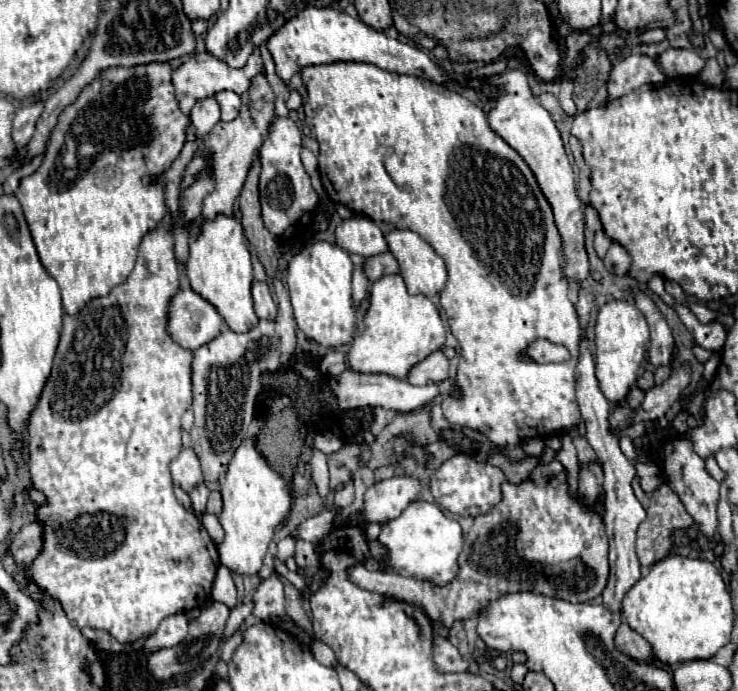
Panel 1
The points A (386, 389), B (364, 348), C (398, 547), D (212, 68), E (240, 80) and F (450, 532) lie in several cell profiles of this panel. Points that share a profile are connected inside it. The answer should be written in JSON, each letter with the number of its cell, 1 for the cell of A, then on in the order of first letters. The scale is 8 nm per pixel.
{"A":1,"B":2,"C":3,"D":4,"E":4,"F":3}

